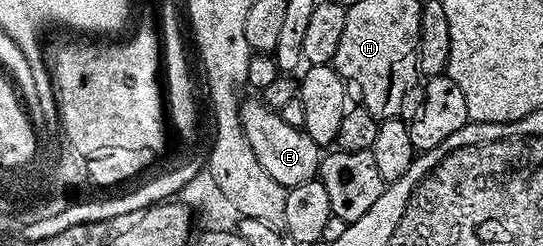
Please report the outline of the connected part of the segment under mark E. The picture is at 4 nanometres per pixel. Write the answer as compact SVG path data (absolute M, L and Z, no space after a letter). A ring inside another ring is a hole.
M244 100L239 107L239 125L245 131L245 139L249 139L249 147L253 147L253 155L257 155L257 163L265 171L265 175L277 179L285 188L292 189L306 181L316 180L321 160L321 146L313 143L302 129L289 127L285 119L277 111L272 111L262 100Z

